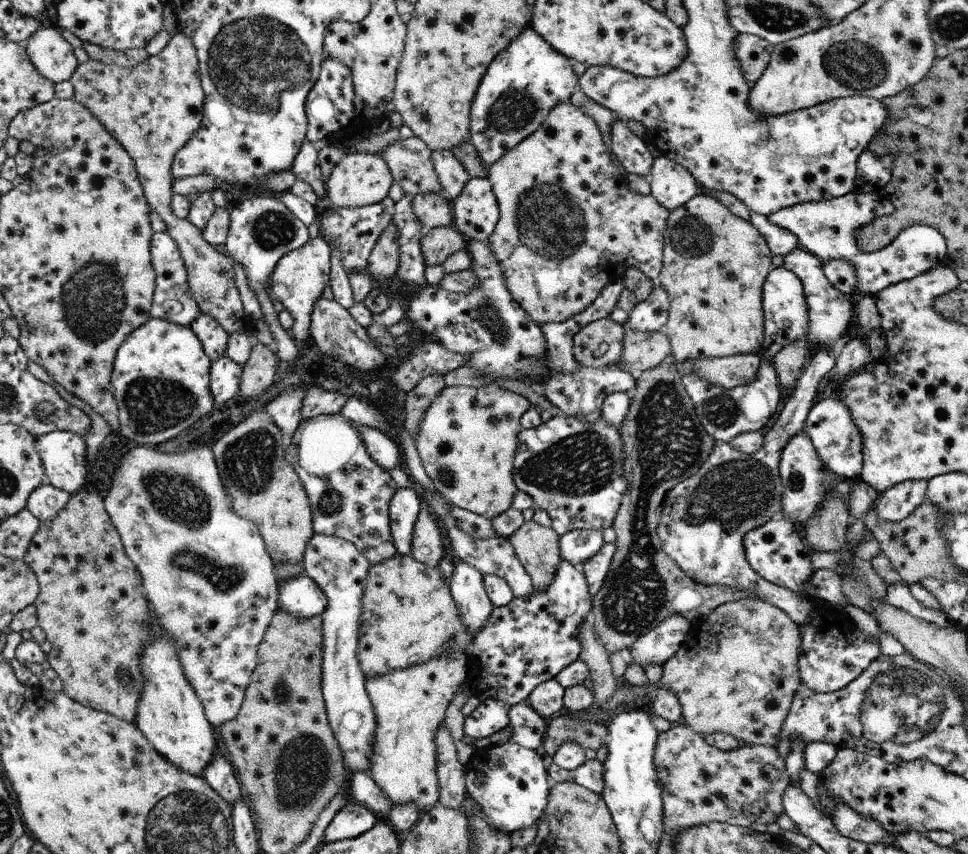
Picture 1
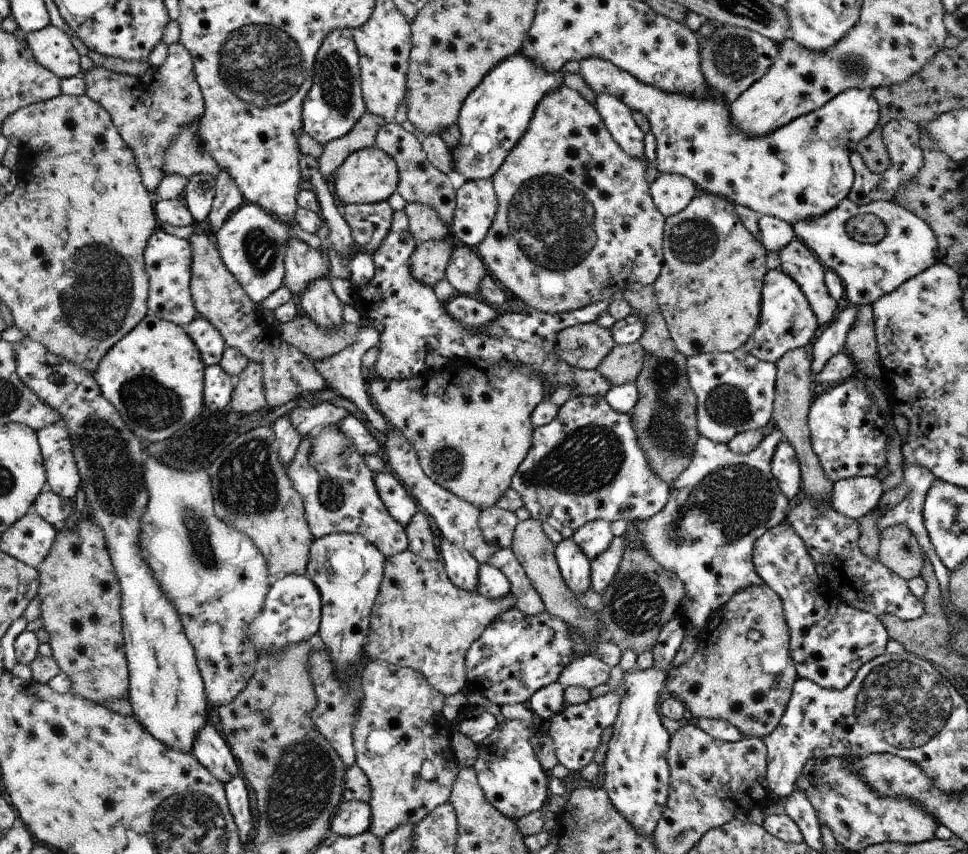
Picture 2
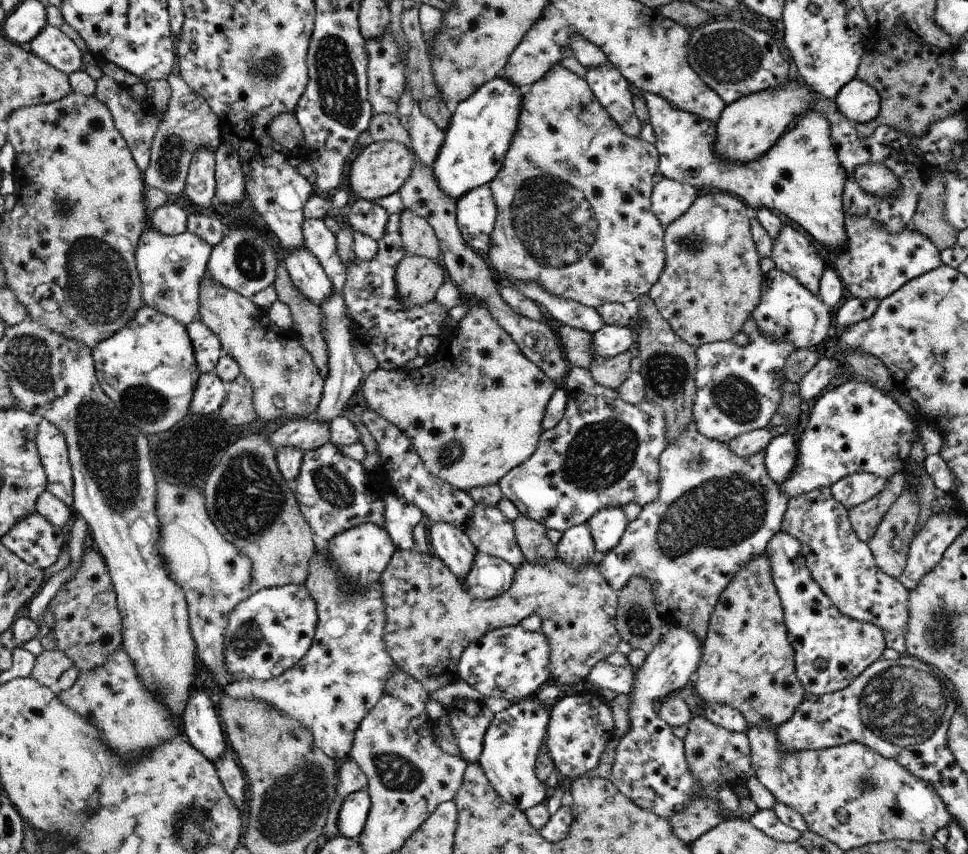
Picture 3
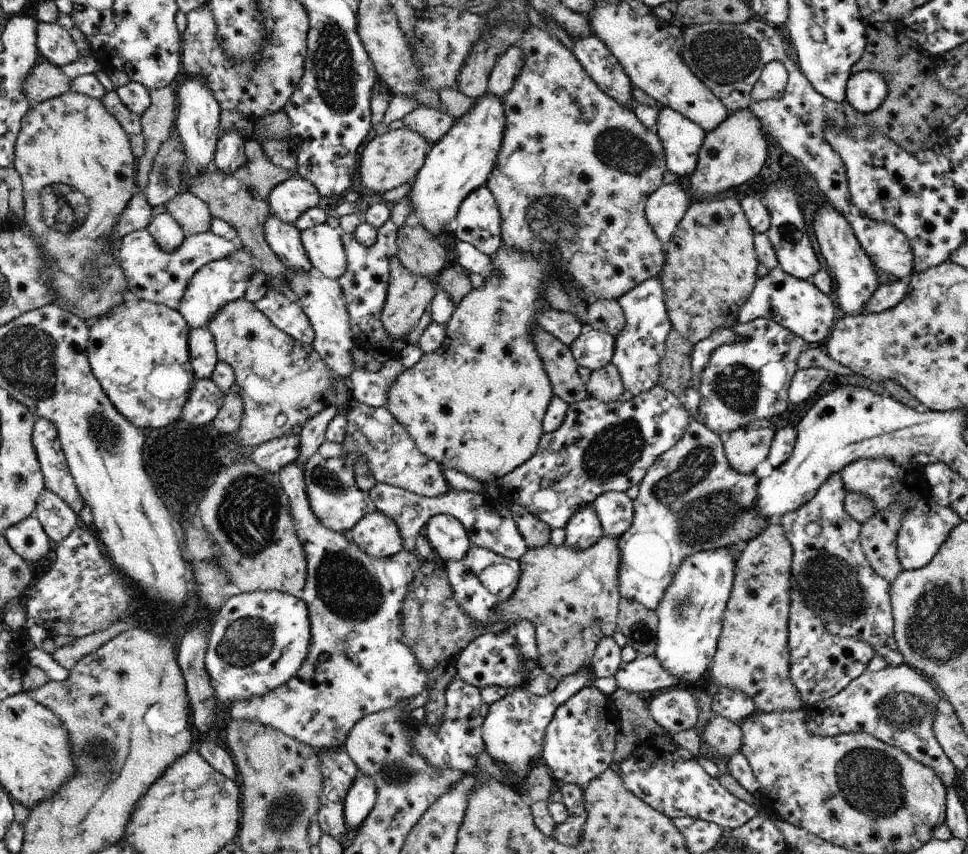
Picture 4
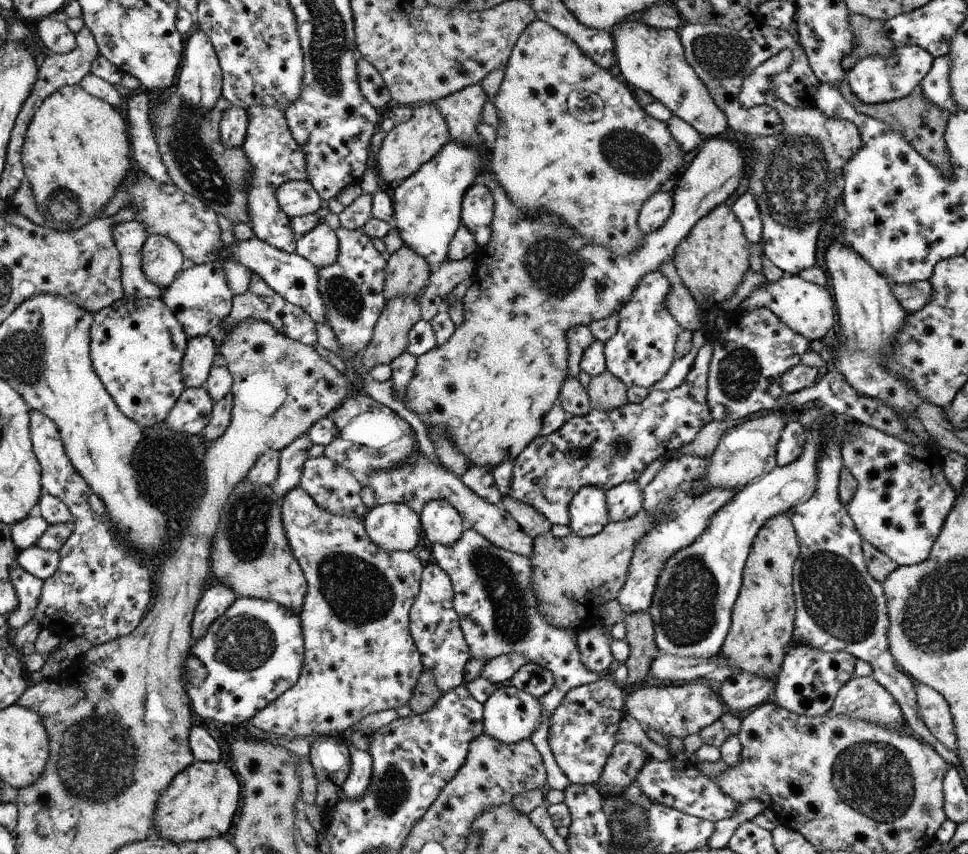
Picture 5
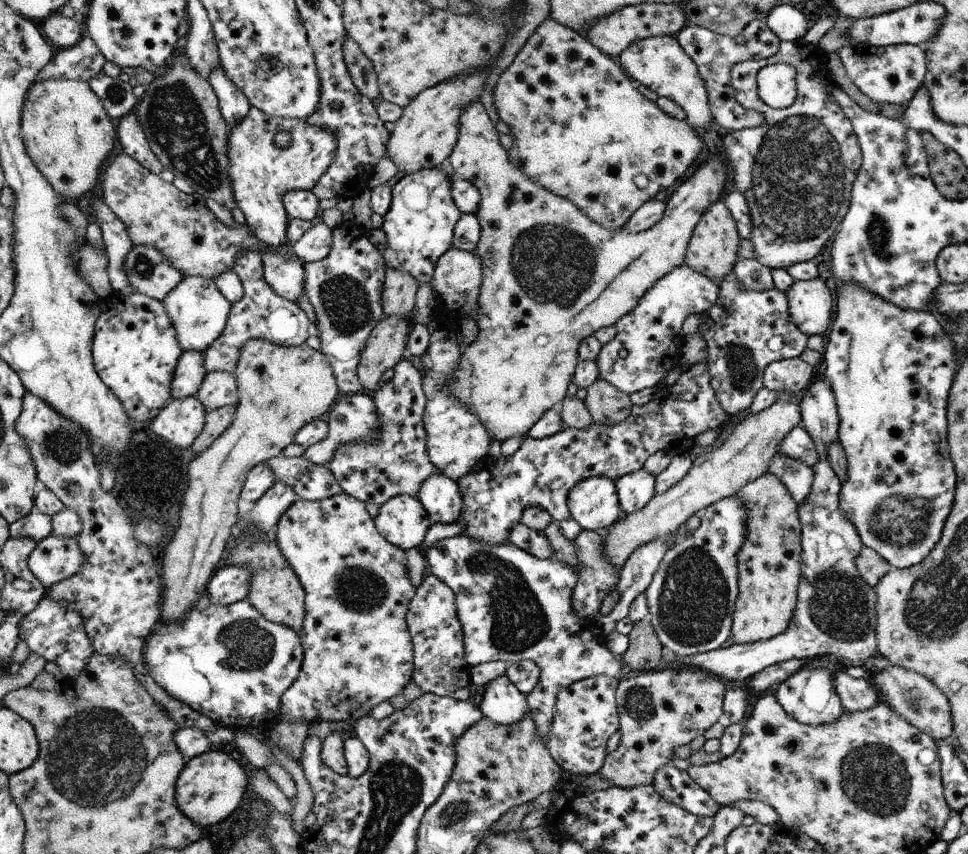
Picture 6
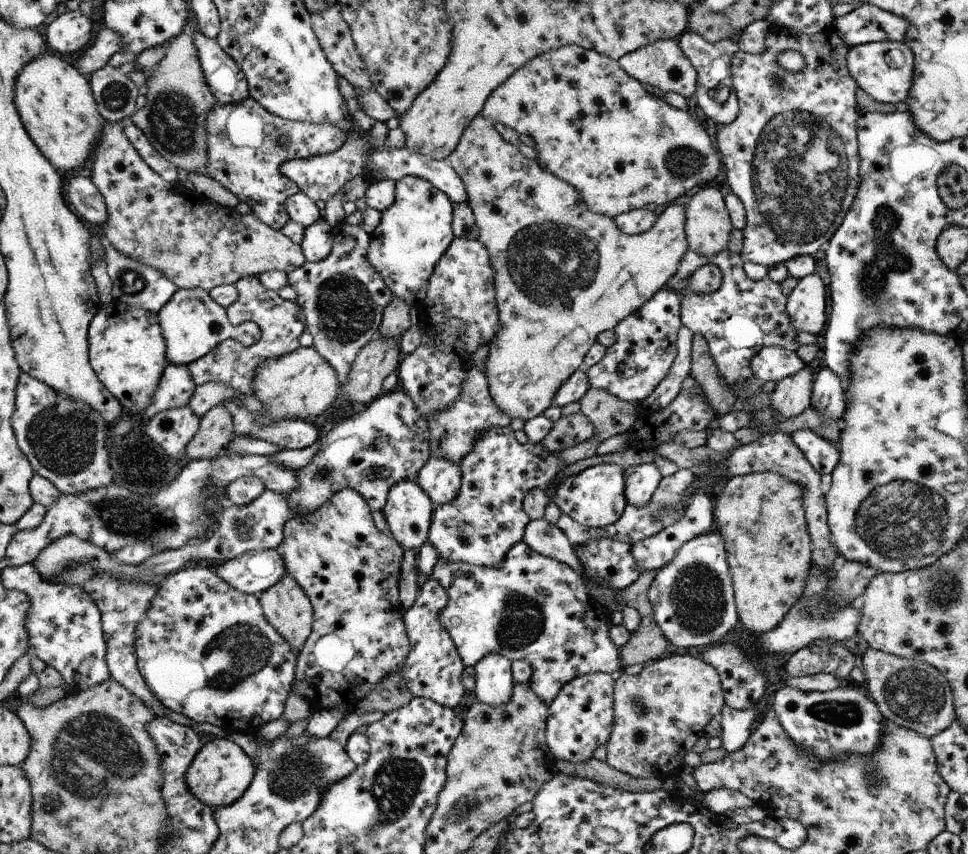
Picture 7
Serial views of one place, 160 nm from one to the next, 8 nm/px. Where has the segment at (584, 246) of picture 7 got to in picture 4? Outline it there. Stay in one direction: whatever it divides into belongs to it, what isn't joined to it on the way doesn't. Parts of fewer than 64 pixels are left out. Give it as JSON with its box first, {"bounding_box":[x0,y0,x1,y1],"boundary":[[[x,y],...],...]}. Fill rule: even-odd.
{"bounding_box":[385,109,769,483],"boundary":[[[750,109],[730,112],[722,124],[707,133],[706,140],[699,150],[699,164],[689,181],[695,195],[691,196],[691,202],[713,197],[714,194],[726,192],[734,186],[752,180],[762,170],[768,158],[768,145],[769,139],[761,120]],[[504,246],[499,248],[499,252],[492,256],[495,272],[486,279],[486,284],[482,289],[472,289],[461,302],[455,306],[454,312],[447,322],[446,338],[443,340],[440,349],[423,353],[420,360],[409,369],[403,371],[392,382],[388,388],[388,398],[385,407],[390,411],[392,416],[408,431],[411,439],[414,440],[418,450],[434,462],[437,462],[441,467],[446,469],[454,469],[464,473],[466,476],[480,481],[481,483],[499,482],[502,477],[506,477],[514,469],[518,469],[524,462],[530,460],[539,450],[539,442],[543,438],[543,418],[547,414],[547,409],[550,408],[552,397],[556,396],[554,387],[551,385],[550,376],[544,370],[543,361],[536,352],[535,343],[532,340],[531,332],[534,327],[540,327],[535,320],[535,314],[539,308],[542,308],[547,303],[543,299],[543,286],[548,281],[560,283],[569,293],[576,293],[581,301],[586,301],[589,304],[587,297],[581,292],[573,288],[573,283],[564,281],[559,276],[559,271],[552,269],[550,272],[542,268],[542,265],[533,255],[524,255],[517,250],[507,249]]]}

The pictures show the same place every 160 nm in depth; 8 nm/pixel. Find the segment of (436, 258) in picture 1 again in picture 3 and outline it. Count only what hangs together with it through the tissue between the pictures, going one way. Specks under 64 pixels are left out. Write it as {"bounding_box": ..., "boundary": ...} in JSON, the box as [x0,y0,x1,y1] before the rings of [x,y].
{"bounding_box":[395,255,447,308],"boundary":[[[407,255],[396,266],[395,277],[400,302],[412,308],[435,300],[435,295],[447,280],[441,261]]]}

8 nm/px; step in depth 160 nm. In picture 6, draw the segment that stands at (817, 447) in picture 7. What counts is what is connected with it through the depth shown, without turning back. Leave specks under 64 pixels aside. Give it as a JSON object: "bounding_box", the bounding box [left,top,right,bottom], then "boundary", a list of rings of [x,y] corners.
{"bounding_box":[779,426,819,467],"boundary":[[[798,426],[787,434],[785,440],[779,445],[782,455],[790,457],[794,461],[800,461],[811,467],[819,459],[819,452],[816,450],[815,442],[811,435],[802,426]]]}

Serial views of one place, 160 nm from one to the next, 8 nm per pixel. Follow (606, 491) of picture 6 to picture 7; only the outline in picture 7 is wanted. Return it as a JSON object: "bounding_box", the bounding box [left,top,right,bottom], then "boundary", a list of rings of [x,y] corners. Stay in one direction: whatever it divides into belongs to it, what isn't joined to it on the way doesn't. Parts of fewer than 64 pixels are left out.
{"bounding_box":[553,464,627,528],"boundary":[[[602,464],[568,475],[557,487],[553,500],[562,513],[570,515],[582,526],[604,528],[614,524],[627,508],[626,470],[620,465]]]}

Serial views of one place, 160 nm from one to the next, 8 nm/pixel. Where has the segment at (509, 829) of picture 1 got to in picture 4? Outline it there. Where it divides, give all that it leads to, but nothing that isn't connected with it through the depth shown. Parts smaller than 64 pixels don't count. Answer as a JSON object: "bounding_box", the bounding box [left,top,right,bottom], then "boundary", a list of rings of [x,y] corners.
{"bounding_box":[482,668,594,794],"boundary":[[[592,668],[583,673],[571,675],[560,680],[558,686],[544,696],[532,694],[526,687],[510,690],[498,702],[491,704],[486,722],[482,728],[483,741],[486,743],[485,752],[491,755],[495,763],[501,767],[507,784],[520,794],[520,787],[531,770],[534,758],[540,758],[543,752],[544,738],[547,726],[554,720],[554,714],[568,698],[573,697],[584,688],[587,680],[594,679]]]}

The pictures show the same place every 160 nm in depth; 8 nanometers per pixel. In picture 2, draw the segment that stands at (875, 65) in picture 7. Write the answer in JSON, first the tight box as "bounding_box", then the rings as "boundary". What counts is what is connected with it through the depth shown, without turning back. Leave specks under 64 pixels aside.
{"bounding_box":[579,58,880,226],"boundary":[[[587,58],[584,61],[580,61],[579,75],[581,79],[586,82],[586,84],[597,94],[601,95],[606,93],[616,98],[619,98],[626,106],[629,106],[632,110],[637,110],[642,112],[644,116],[648,119],[650,123],[650,132],[656,137],[657,140],[657,157],[655,158],[655,163],[657,164],[657,169],[662,173],[676,173],[684,175],[691,179],[695,186],[700,186],[702,190],[713,195],[719,195],[724,197],[728,201],[735,203],[737,205],[745,206],[746,208],[754,210],[761,215],[768,215],[771,217],[779,218],[784,220],[784,222],[791,223],[792,226],[795,222],[803,221],[804,219],[809,219],[810,217],[815,217],[829,210],[835,209],[839,205],[839,202],[843,200],[844,197],[848,196],[851,189],[854,188],[856,183],[855,169],[851,165],[851,154],[853,152],[854,145],[857,145],[864,137],[867,137],[879,124],[880,113],[879,113],[879,101],[870,92],[858,89],[848,89],[840,93],[838,96],[833,97],[831,101],[828,101],[826,105],[821,106],[817,111],[812,111],[811,113],[799,116],[794,120],[790,121],[787,125],[781,126],[779,129],[772,131],[770,134],[764,136],[753,136],[743,133],[736,125],[733,125],[731,112],[729,111],[729,104],[724,101],[718,101],[719,98],[712,87],[708,87],[707,90],[710,92],[705,97],[693,97],[689,94],[684,93],[673,93],[655,86],[650,86],[648,83],[642,82],[639,78],[636,78],[633,74],[628,74],[628,71],[622,70],[620,67],[614,66],[610,61],[605,61],[604,59],[597,58]]]}

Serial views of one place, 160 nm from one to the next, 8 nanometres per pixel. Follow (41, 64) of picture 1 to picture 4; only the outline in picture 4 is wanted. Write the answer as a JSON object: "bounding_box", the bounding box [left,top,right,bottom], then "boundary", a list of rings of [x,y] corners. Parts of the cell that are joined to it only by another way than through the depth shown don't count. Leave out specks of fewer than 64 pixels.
{"bounding_box":[38,23,78,67],"boundary":[[[43,23],[38,26],[38,49],[41,58],[57,67],[70,65],[77,58],[78,48],[70,34],[58,23]]]}

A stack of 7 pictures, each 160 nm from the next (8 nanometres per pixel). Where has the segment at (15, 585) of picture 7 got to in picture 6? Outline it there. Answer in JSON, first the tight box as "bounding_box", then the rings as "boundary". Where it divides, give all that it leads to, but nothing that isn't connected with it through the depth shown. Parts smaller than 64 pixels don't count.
{"bounding_box":[19,594,95,682],"boundary":[[[47,594],[38,602],[38,606],[20,621],[19,638],[25,640],[31,652],[43,656],[47,662],[56,663],[60,667],[63,682],[75,679],[82,673],[95,652],[86,636],[82,617],[76,611],[64,609],[61,603],[54,602]]]}

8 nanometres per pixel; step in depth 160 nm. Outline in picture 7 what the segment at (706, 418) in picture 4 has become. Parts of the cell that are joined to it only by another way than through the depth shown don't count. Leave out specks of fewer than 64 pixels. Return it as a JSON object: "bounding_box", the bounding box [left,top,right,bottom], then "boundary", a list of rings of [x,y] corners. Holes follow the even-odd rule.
{"bounding_box":[667,248,802,394],"boundary":[[[729,248],[713,259],[688,250],[675,276],[667,282],[683,296],[682,324],[706,339],[719,378],[734,394],[738,394],[736,391],[740,391],[755,376],[752,362],[760,350],[780,347],[796,353],[802,346],[796,341],[798,331],[792,326],[791,317],[787,313],[787,296],[783,293],[781,283],[774,282],[768,276],[756,281],[746,273],[743,265],[742,256]],[[706,263],[714,263],[721,270],[723,280],[720,288],[710,294],[690,291],[687,278]]]}

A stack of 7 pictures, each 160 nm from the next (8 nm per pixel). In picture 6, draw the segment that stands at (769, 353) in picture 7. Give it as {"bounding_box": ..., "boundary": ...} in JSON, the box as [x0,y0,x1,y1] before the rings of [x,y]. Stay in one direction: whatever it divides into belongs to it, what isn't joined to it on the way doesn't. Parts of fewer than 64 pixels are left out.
{"bounding_box":[763,357,816,395],"boundary":[[[800,357],[776,361],[767,366],[763,374],[764,384],[779,393],[800,395],[814,381],[816,369]]]}

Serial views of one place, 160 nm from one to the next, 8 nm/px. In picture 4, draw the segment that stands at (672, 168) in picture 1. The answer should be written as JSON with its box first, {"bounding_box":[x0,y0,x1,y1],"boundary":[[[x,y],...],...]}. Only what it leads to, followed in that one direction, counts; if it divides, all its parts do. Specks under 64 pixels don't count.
{"bounding_box":[646,183,691,244],"boundary":[[[679,183],[660,185],[646,202],[648,222],[665,244],[672,238],[680,220],[690,208],[691,196]]]}

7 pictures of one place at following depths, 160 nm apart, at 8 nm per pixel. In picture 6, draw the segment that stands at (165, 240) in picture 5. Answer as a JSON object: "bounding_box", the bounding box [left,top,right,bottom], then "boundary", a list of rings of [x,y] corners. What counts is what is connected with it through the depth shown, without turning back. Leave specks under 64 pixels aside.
{"bounding_box":[125,245,184,301],"boundary":[[[134,245],[125,261],[125,271],[135,292],[159,301],[184,277],[160,249],[148,245]]]}

